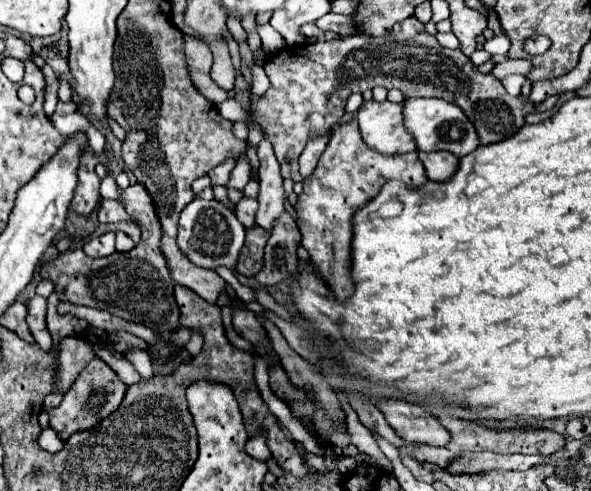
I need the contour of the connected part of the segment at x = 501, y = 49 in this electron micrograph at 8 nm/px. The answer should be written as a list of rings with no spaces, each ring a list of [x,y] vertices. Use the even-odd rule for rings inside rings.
[[[493,37],[493,39],[487,39],[483,49],[489,53],[489,55],[507,55],[511,43],[507,37]]]

